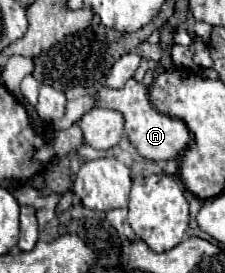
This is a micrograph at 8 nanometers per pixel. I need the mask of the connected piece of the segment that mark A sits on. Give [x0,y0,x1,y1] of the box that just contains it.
[96,79,192,161]

